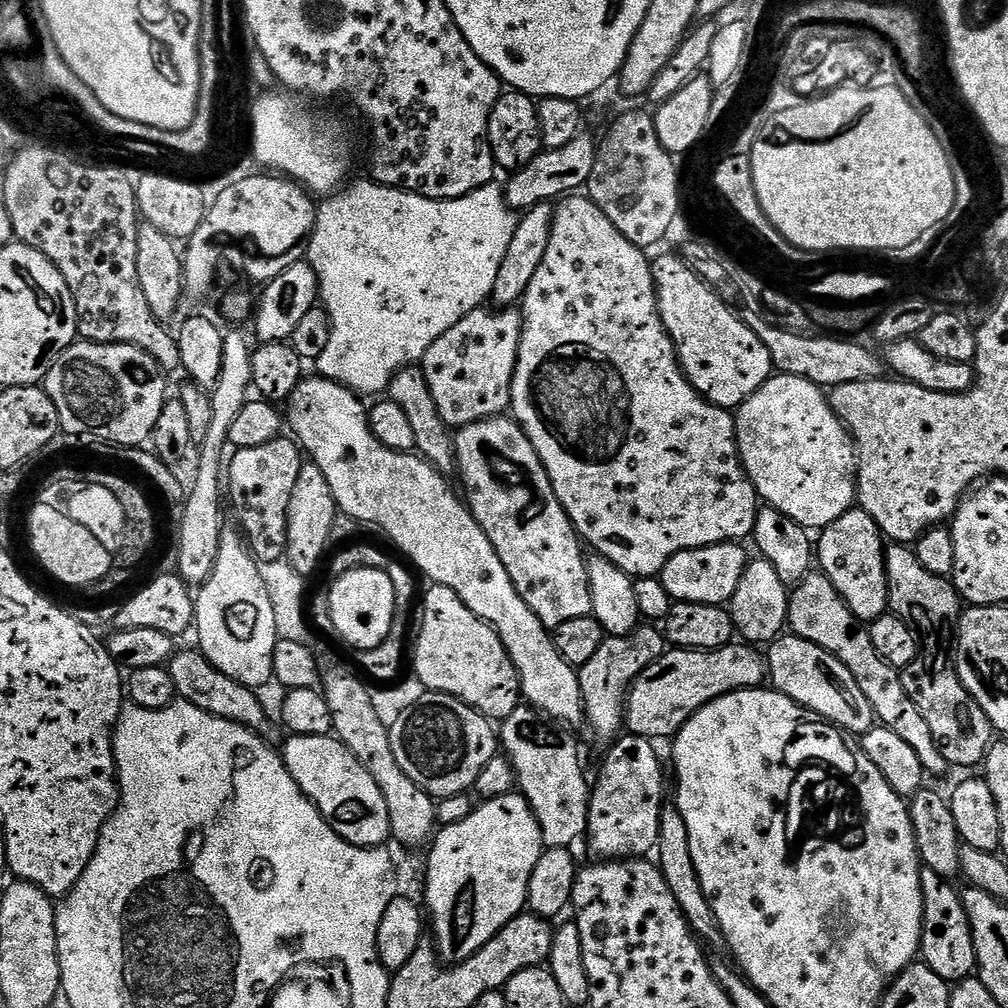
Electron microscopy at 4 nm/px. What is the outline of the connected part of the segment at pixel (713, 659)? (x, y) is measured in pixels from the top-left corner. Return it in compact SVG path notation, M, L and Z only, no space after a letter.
M733 642L724 648L716 648L712 652L697 652L690 648L672 648L665 651L662 658L658 658L633 682L632 688L626 697L626 728L633 736L675 737L682 725L691 718L702 706L714 702L731 692L737 692L743 688L759 688L766 680L766 660L760 656L755 647L744 642Z

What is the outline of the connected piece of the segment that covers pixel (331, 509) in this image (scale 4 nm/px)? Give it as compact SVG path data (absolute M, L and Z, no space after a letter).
M301 463L298 483L294 485L294 494L290 494L286 537L286 560L301 576L311 577L311 572L319 566L324 550L329 547L327 530L330 529L331 520L337 513L336 499L330 494L326 474L322 474L322 470L318 470L314 463Z

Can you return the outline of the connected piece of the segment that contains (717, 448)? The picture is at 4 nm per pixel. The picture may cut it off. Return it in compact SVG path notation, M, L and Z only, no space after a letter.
M569 194L555 205L542 262L538 270L534 270L534 278L530 278L530 286L518 305L520 345L514 366L510 405L511 415L530 438L538 458L544 464L544 471L550 478L558 502L576 528L576 535L589 549L592 547L591 551L595 555L614 562L618 570L633 578L659 577L666 562L670 562L670 558L679 552L705 548L711 544L747 541L754 530L758 511L756 487L744 471L740 454L736 451L736 421L733 413L705 400L684 377L684 369L676 358L676 348L660 317L652 265L649 257L644 256L647 256L645 249L634 246L630 238L623 236L618 226L614 226L614 222L610 222L610 218L606 218L606 214L602 214L602 210L598 210L596 203L589 200L587 195Z

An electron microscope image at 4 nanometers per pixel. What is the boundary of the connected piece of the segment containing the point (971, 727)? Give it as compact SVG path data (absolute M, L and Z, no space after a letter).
M893 543L885 551L884 565L888 575L888 607L901 620L907 620L912 625L920 642L920 653L900 672L902 686L906 694L910 694L910 702L918 706L918 714L930 726L930 734L934 738L934 746L946 758L946 762L953 769L972 768L983 765L990 745L994 740L994 729L992 723L986 718L982 706L966 690L966 686L960 680L960 675L956 672L956 665L950 659L950 649L954 644L954 629L960 623L962 615L962 597L956 591L956 585L951 579L943 576L930 574L930 570L922 567L922 562L918 562L915 551L911 547L903 544Z

